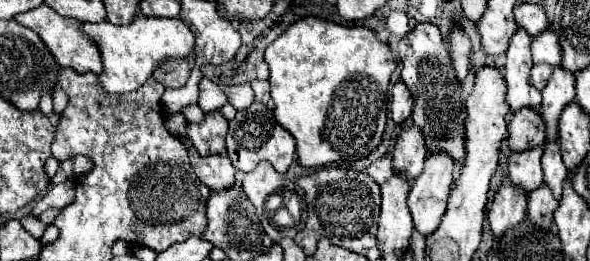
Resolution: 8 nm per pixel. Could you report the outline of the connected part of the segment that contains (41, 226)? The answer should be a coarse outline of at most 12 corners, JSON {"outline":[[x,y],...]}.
{"outline":[[32,214],[20,222],[31,236],[41,238],[47,224]]}

